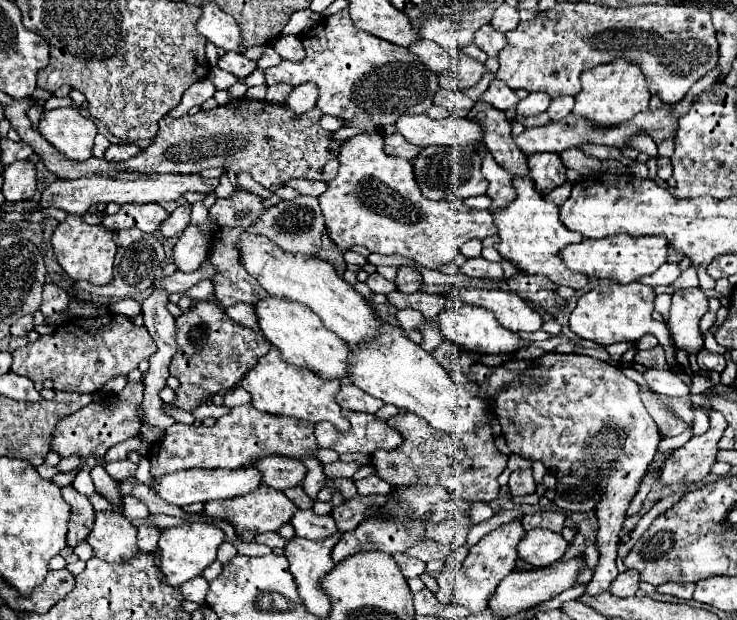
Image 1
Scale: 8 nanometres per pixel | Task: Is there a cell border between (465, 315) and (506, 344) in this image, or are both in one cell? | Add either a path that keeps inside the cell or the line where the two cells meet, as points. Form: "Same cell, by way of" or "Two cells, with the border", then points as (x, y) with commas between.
Same cell, by way of (492, 331)

